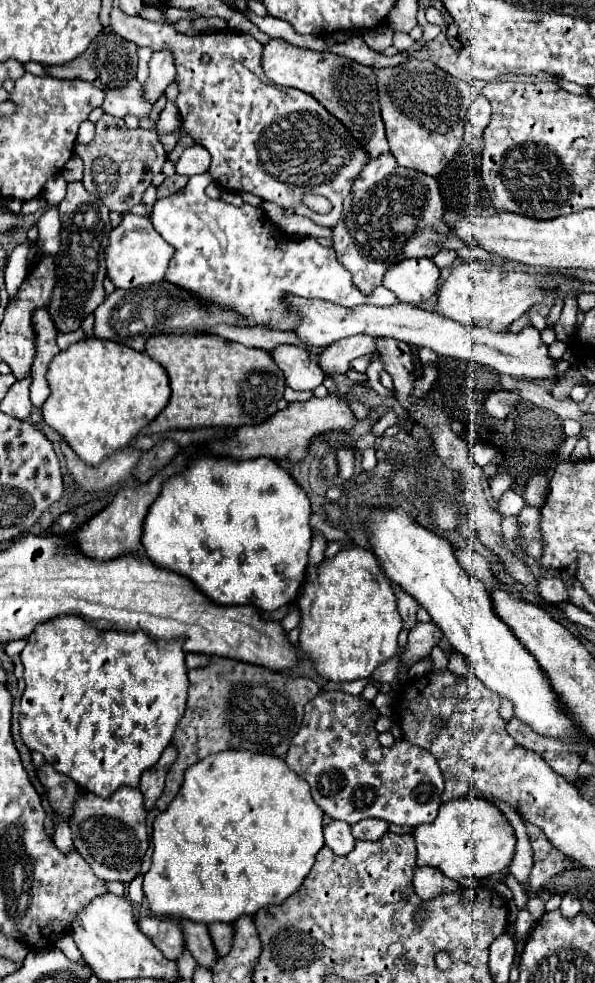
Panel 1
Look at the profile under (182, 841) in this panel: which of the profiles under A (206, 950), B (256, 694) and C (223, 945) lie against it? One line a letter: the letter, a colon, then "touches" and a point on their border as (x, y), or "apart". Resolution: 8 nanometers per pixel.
A: touches (193, 920)
B: touches (211, 755)
C: touches (220, 921)

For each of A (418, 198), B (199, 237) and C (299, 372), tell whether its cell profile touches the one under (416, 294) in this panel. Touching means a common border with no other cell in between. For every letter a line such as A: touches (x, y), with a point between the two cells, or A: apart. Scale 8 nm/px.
A: touches (402, 260)
B: touches (391, 292)
C: apart

